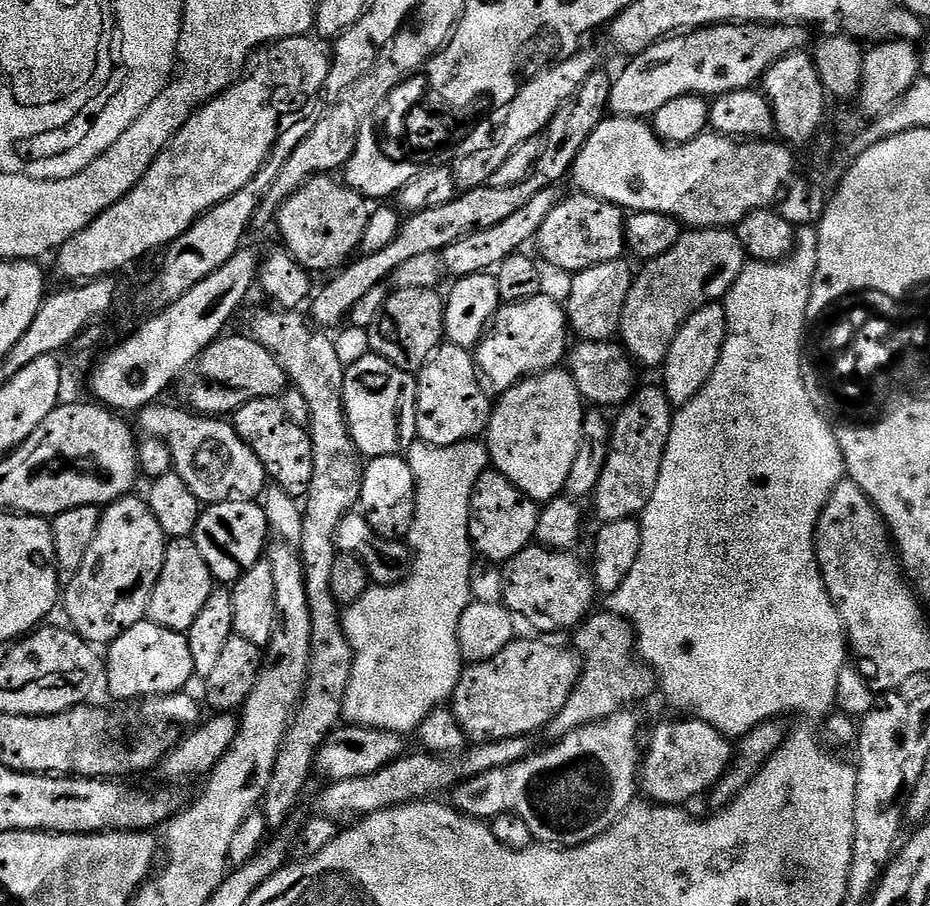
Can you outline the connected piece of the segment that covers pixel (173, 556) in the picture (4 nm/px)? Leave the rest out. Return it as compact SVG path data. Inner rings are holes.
M192 536L169 539L162 562L162 574L158 574L154 594L150 594L147 619L153 620L163 628L187 633L188 628L194 626L194 618L198 618L202 606L206 606L206 598L210 598L213 587L210 566L206 566L206 558L202 558L195 539Z

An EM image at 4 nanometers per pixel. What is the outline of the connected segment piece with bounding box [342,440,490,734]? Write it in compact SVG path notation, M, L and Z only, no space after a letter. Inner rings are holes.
M467 440L464 444L455 444L445 448L417 442L408 449L406 459L410 470L414 470L414 478L416 479L416 513L414 514L412 528L408 531L406 537L407 543L410 545L411 555L414 557L410 564L408 577L400 584L369 587L366 595L358 602L347 605L342 612L344 633L352 647L352 673L350 674L350 686L346 690L346 698L344 699L343 719L352 726L381 728L387 732L399 732L401 734L415 733L419 729L420 723L432 711L447 705L451 701L454 690L458 686L458 678L462 671L462 657L460 654L460 643L458 642L458 622L462 618L466 606L472 600L472 595L470 594L470 570L474 563L474 549L472 540L468 536L468 515L470 514L470 502L472 501L474 486L478 482L480 475L485 472L490 464L487 447L476 440Z

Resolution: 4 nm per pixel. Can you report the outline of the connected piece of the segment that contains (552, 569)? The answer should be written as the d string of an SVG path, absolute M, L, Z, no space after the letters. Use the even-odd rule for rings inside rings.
M529 546L507 561L504 568L504 604L508 611L521 621L524 619L526 623L533 624L540 632L564 632L567 628L579 628L593 611L592 603L598 597L598 589L592 580L589 565L572 555L576 554Z

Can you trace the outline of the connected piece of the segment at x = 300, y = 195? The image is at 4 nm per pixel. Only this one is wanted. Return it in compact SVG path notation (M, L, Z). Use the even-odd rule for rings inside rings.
M325 174L307 180L289 200L281 204L278 213L283 247L300 263L301 268L312 274L339 270L361 251L366 226L374 211L368 197L348 187L343 179L336 178Z

